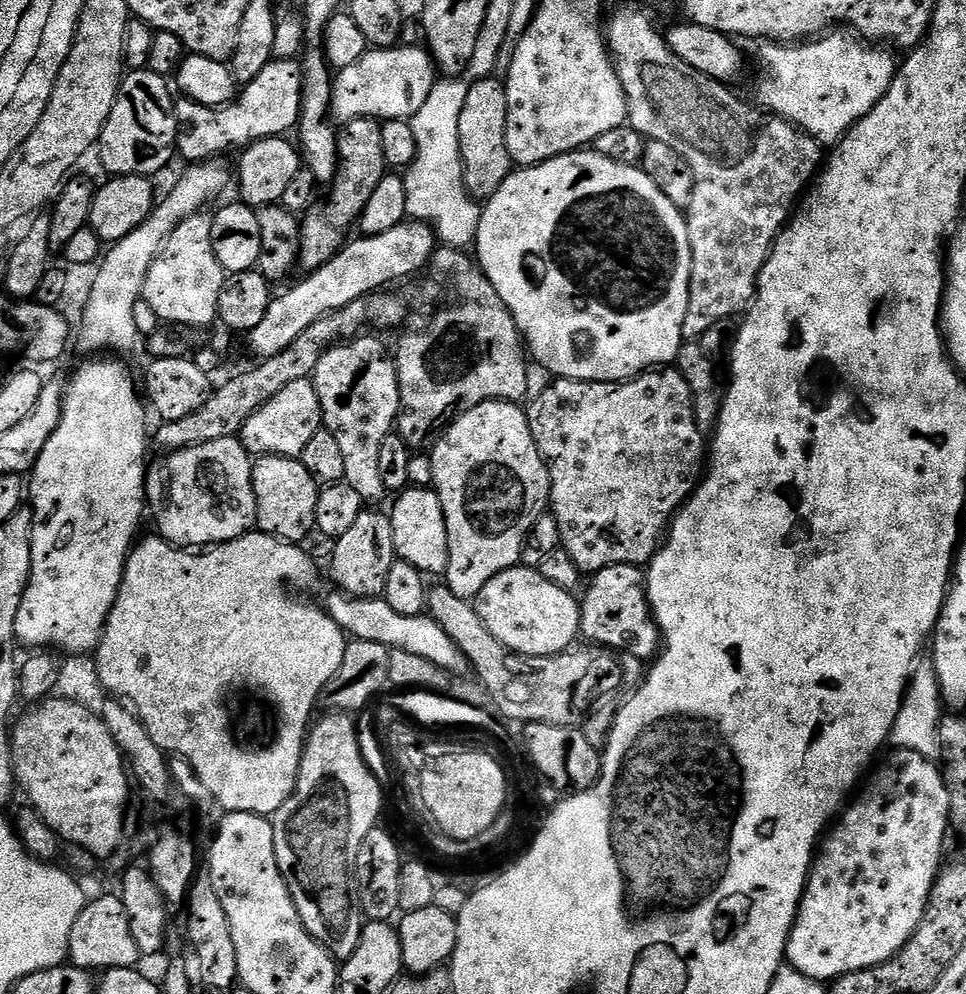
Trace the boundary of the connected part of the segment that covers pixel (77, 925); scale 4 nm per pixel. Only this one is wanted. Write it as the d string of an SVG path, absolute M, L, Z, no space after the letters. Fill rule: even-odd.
M119 895L100 896L85 903L82 914L78 914L78 922L74 922L74 930L70 930L68 960L72 966L83 970L135 969L139 965L136 963L142 960L142 954L138 942L134 942L134 934L130 934L130 918Z

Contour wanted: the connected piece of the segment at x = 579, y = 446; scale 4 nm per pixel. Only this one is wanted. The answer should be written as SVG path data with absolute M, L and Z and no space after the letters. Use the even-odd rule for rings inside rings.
M664 366L659 370L641 372L639 376L633 376L631 380L623 382L593 382L556 378L538 398L531 400L526 411L530 434L538 446L544 465L548 468L548 477L552 483L550 514L558 522L562 547L580 567L581 573L595 574L601 572L603 568L609 568L615 564L647 565L648 561L661 548L672 517L684 507L688 497L696 491L697 481L701 479L702 469L706 464L706 436L705 433L698 430L692 409L692 395L680 371L672 366Z

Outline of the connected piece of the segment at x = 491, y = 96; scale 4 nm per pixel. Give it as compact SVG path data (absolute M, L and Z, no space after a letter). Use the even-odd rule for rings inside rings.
M495 75L485 76L483 80L472 80L468 86L468 93L462 106L462 114L458 118L458 142L460 143L460 161L464 164L464 181L468 193L477 201L487 201L506 182L508 175L514 171L510 154L506 150L506 114L508 113L508 99L504 89L505 81L496 80Z

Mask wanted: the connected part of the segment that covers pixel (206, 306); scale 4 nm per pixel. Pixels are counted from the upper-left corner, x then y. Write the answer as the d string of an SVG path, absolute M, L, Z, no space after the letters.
M197 214L186 218L170 234L170 238L164 242L154 266L146 274L146 286L144 287L143 299L150 304L151 309L160 322L168 326L181 324L184 328L208 328L217 323L218 317L218 294L222 290L225 278L224 267L214 258L214 246L212 245L212 216Z

